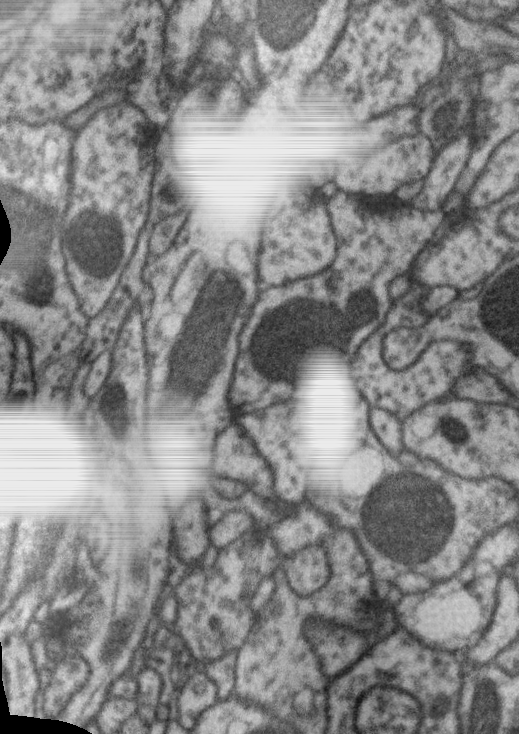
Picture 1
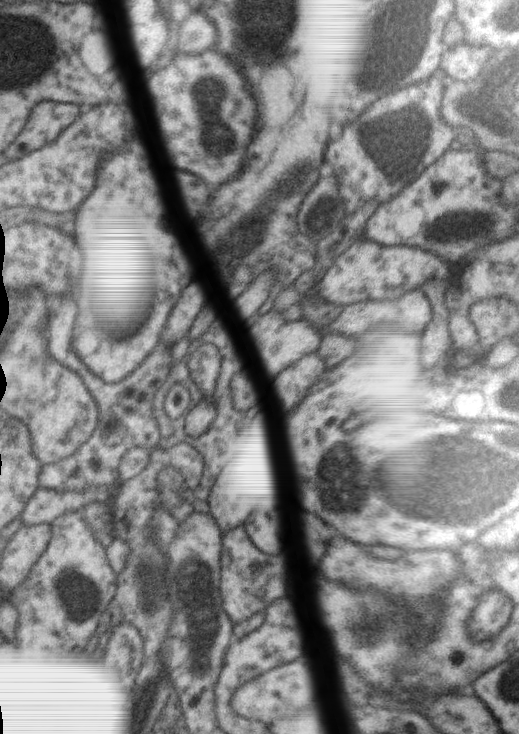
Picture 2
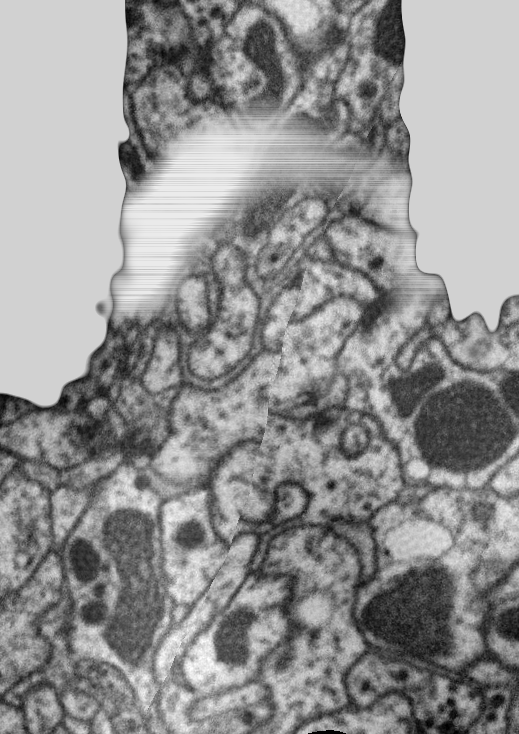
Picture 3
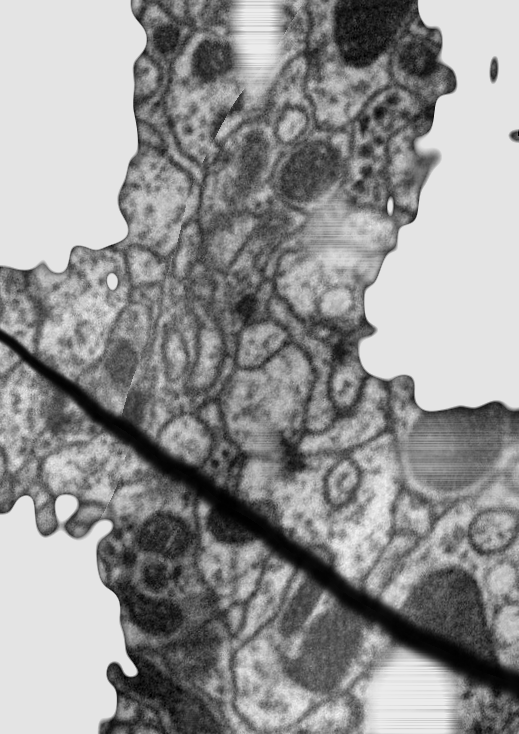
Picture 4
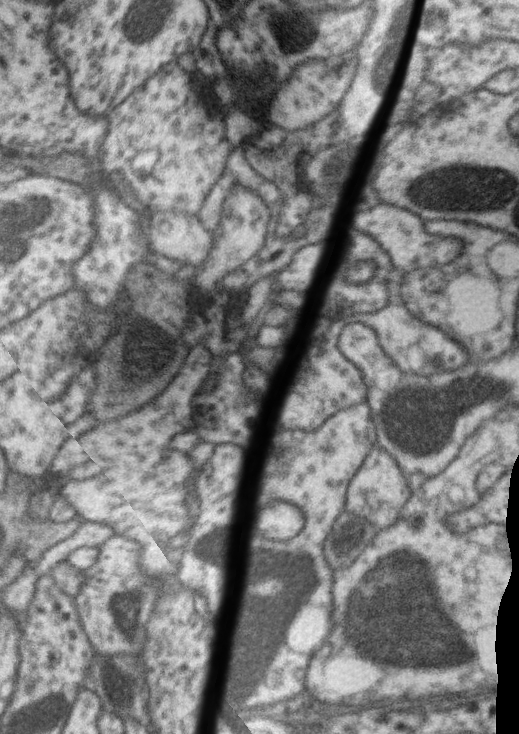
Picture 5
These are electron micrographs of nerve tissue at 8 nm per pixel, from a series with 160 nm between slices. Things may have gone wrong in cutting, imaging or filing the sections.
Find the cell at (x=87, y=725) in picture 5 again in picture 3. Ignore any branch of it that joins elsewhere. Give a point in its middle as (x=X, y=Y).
(x=43, y=712)

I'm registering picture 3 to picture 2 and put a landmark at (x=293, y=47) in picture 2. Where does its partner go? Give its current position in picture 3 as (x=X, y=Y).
(x=319, y=19)

